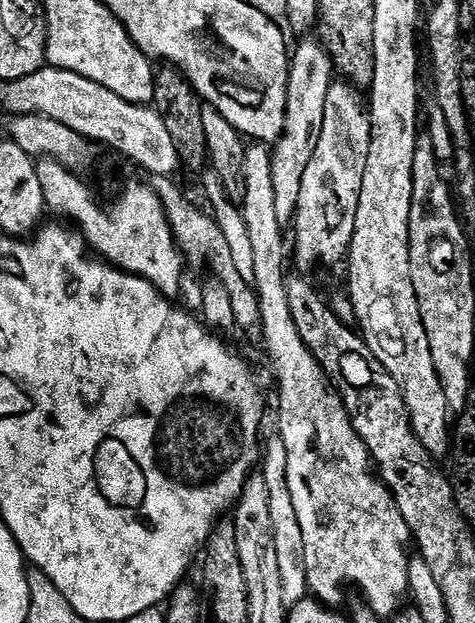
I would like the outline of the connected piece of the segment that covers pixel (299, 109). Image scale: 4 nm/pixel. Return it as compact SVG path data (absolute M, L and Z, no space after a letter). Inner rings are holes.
M320 40L300 42L295 55L289 63L289 82L287 83L287 111L285 112L285 130L281 138L272 146L271 179L275 183L275 215L285 227L294 220L299 191L302 190L303 175L311 155L318 144L319 133L323 126L323 115L326 112L328 89L335 82L333 59L329 50Z

